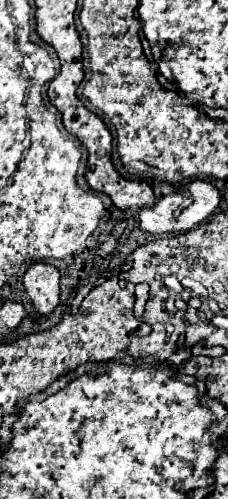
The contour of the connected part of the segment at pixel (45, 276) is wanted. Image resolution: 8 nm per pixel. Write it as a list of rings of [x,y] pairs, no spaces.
[[[32,264],[24,274],[24,288],[34,308],[48,316],[60,302],[60,272],[52,264]]]

